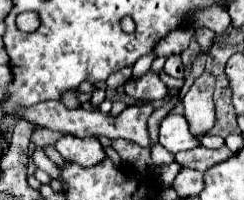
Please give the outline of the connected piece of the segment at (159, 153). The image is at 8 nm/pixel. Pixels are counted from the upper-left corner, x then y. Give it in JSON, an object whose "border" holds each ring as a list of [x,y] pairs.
{"border":[[[159,143],[150,146],[151,159],[156,166],[169,165],[174,161],[174,154],[168,152]]]}

